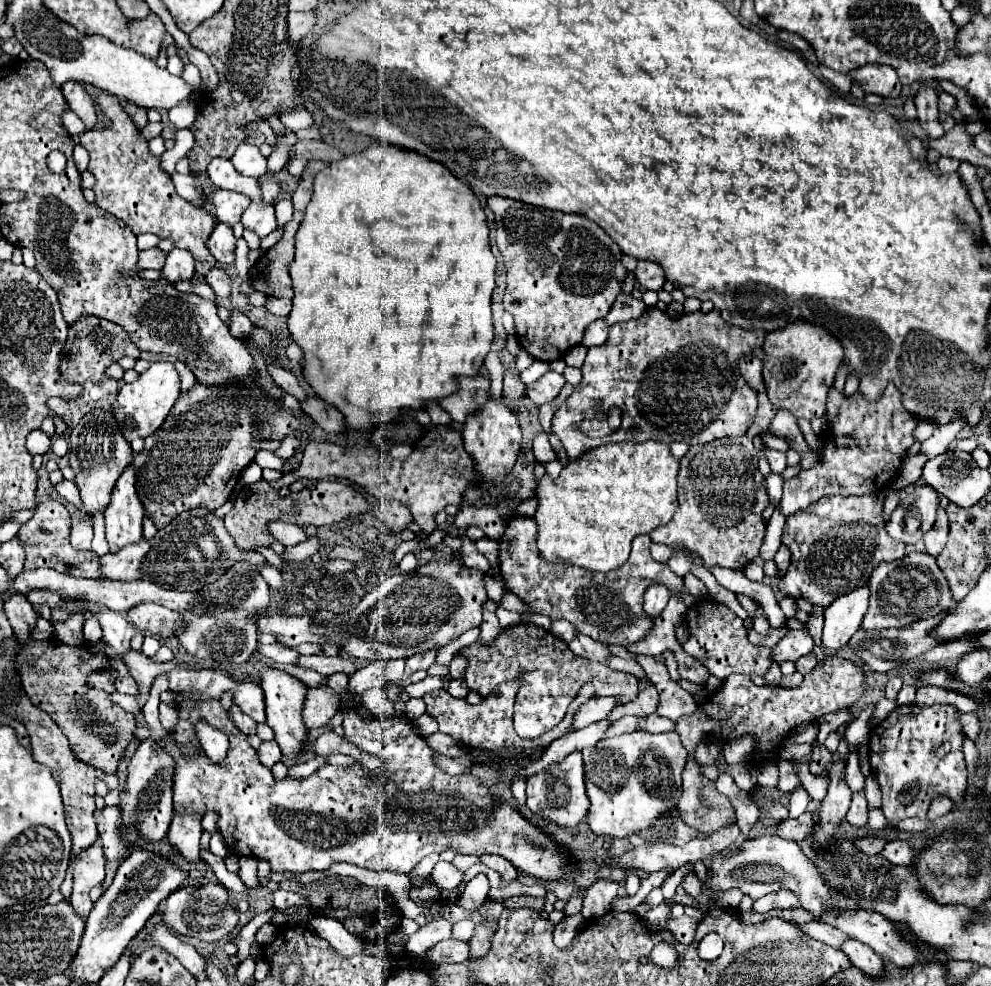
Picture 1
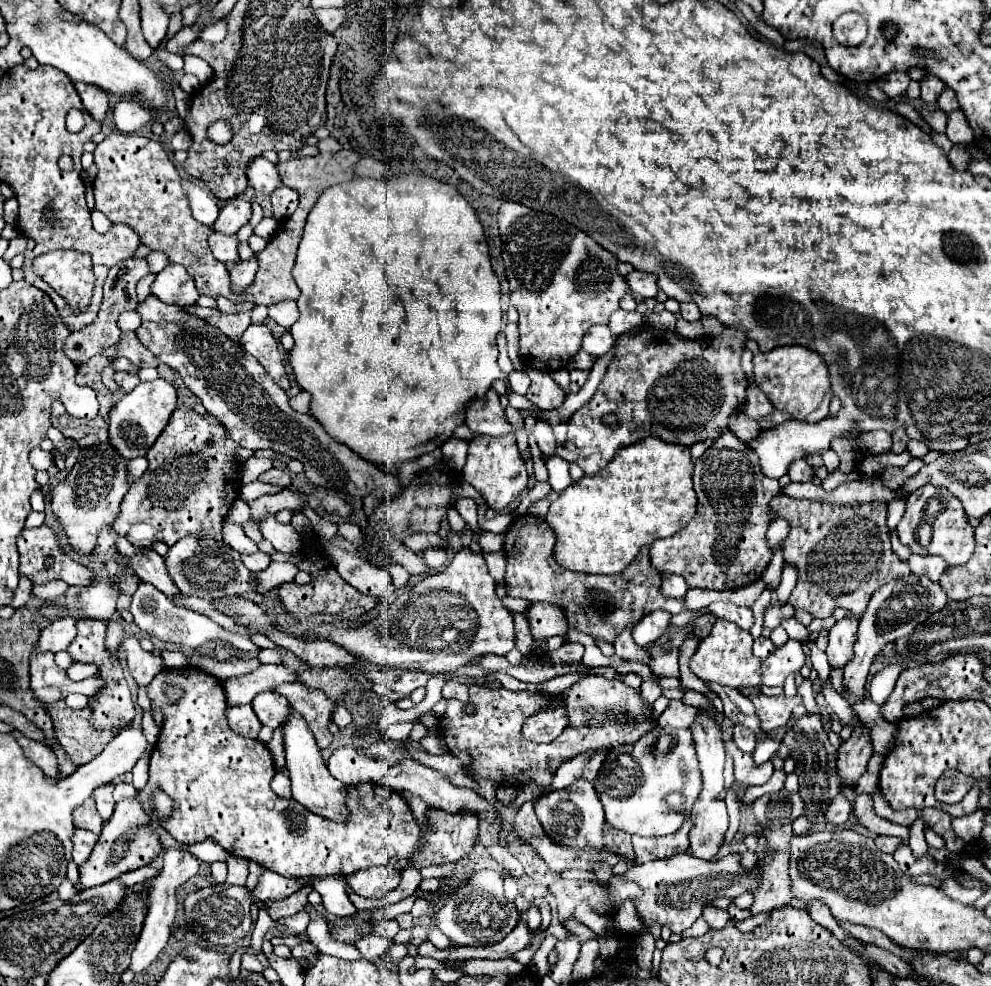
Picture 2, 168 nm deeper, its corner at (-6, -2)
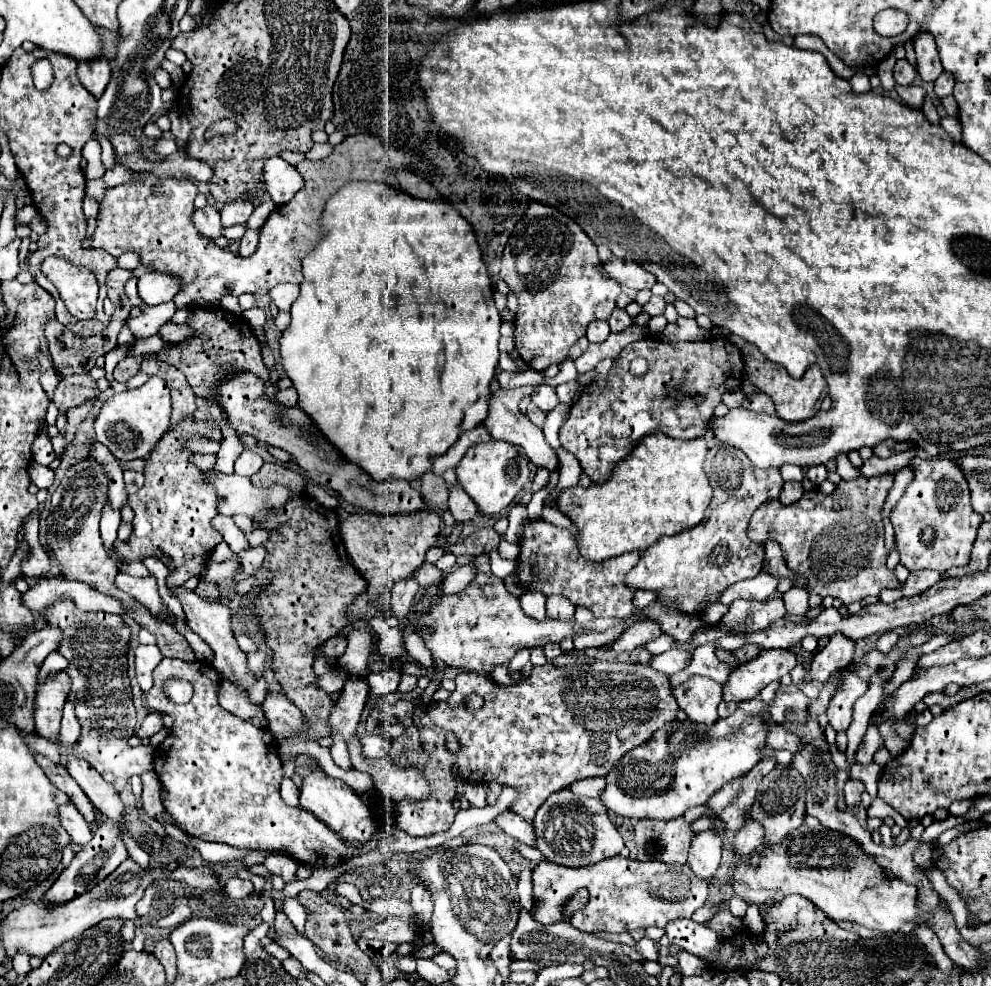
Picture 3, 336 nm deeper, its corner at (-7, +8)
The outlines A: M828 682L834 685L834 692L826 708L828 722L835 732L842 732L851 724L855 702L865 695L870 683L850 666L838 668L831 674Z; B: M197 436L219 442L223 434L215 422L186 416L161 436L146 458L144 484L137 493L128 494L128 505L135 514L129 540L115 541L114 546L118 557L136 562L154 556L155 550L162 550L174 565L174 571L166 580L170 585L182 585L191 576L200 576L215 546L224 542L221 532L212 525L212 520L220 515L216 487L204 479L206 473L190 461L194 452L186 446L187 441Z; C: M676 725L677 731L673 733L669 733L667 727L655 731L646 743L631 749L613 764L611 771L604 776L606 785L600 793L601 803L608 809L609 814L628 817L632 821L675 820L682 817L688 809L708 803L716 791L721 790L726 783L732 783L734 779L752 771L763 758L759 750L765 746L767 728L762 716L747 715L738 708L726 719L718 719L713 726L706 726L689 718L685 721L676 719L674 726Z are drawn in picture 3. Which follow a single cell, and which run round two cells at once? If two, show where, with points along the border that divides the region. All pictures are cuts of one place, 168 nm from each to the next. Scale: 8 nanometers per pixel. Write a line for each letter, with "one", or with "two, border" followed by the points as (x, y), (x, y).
A: one
B: one
C: one

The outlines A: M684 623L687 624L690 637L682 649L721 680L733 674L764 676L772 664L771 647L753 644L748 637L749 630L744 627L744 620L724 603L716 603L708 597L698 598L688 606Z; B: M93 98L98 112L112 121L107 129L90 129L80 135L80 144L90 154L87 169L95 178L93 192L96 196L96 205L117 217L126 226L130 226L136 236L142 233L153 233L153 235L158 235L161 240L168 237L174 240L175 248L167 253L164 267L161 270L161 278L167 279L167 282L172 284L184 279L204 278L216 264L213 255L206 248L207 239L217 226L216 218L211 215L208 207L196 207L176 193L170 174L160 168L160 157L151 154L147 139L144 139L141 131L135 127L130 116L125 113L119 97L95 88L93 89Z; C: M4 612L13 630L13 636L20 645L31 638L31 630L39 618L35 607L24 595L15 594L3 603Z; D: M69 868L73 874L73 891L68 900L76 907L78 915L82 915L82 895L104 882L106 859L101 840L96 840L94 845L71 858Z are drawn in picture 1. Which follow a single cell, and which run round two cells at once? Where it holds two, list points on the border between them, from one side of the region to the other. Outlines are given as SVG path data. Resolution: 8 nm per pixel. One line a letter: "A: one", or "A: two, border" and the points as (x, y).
A: one
B: two, border (175, 247), (183, 248), (191, 255), (194, 262), (195, 277)
C: one
D: one

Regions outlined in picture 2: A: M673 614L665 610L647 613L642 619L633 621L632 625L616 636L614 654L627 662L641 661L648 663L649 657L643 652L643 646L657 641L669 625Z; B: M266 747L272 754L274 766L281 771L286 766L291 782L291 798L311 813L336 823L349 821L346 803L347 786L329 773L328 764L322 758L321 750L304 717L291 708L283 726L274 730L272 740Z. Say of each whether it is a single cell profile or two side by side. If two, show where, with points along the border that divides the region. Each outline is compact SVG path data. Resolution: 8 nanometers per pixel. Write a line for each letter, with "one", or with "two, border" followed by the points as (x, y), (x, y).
A: two, border (637, 620), (630, 631), (634, 642), (642, 646)
B: two, border (282, 727), (284, 746), (285, 765)

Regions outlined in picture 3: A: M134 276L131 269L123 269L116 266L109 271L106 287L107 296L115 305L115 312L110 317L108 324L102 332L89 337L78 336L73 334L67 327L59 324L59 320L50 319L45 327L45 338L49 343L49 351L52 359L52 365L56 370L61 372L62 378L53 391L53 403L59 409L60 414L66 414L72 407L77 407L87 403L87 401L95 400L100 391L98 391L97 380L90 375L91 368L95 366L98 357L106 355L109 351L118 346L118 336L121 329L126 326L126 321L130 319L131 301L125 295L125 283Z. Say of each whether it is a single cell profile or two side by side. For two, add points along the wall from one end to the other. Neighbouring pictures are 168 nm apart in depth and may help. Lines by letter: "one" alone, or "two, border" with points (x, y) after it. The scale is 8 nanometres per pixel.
A: two, border (89, 374), (74, 373), (62, 376)

